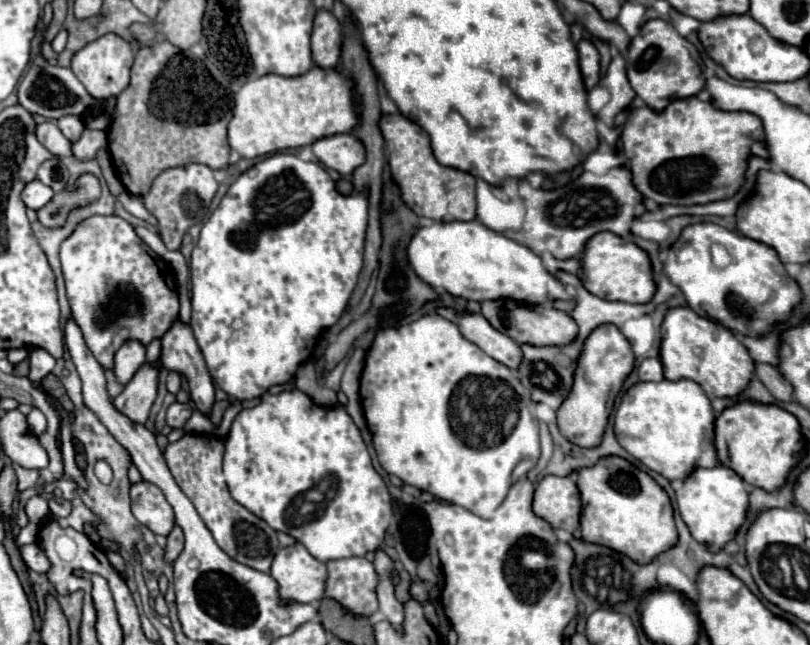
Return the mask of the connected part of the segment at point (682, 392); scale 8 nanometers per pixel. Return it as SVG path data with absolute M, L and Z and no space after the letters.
M692 380L638 382L622 398L614 432L624 450L668 480L682 480L698 466L718 466L714 446L716 412L706 392Z

